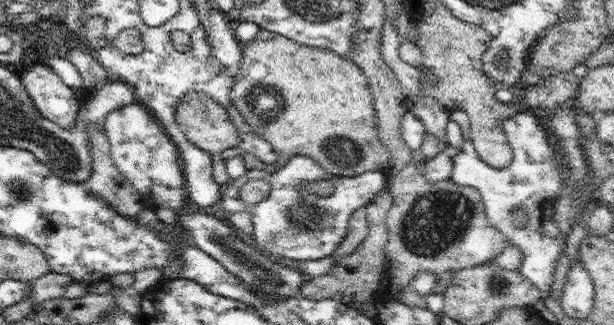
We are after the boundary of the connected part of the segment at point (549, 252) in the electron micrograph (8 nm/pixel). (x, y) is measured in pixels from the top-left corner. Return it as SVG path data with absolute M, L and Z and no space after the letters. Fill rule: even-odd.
M524 109L516 116L502 120L502 131L513 152L512 162L504 169L495 169L478 158L470 138L469 118L464 111L455 110L449 120L458 124L464 134L464 145L452 159L451 179L458 185L470 186L480 192L490 226L502 231L508 243L517 245L522 252L519 272L543 294L547 294L553 282L556 262L564 253L567 240L567 236L562 235L554 223L555 200L560 192L566 190L566 171L563 171L562 163L556 160L554 139L544 127L544 118ZM512 210L528 212L528 224L524 228L515 228L507 218Z

